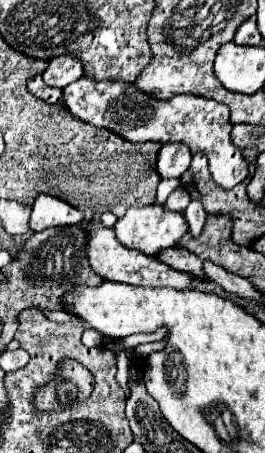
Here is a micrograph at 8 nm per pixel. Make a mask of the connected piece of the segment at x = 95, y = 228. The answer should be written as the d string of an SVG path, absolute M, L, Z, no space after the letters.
M84 219L82 227L90 231L90 239L88 239L90 267L108 281L120 281L120 283L130 283L130 285L140 285L140 287L174 287L174 289L190 289L192 285L200 283L200 279L190 273L178 273L176 269L170 269L170 265L164 265L162 261L154 257L146 257L144 253L126 249L120 241L116 241L114 229L106 229L102 223L94 219L90 221Z

